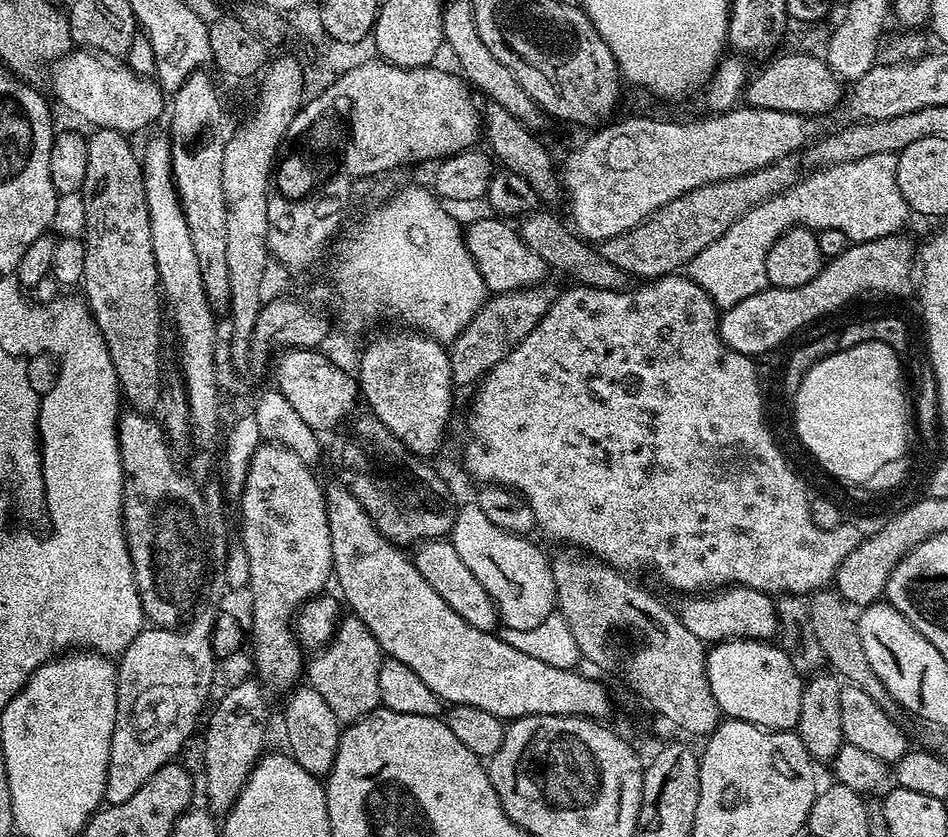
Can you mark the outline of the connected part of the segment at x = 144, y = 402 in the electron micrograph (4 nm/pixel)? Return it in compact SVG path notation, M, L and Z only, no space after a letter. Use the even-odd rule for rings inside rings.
M96 128L93 136L87 137L88 145L86 146L86 178L82 189L84 196L84 233L82 239L84 249L86 250L86 266L84 267L84 278L82 281L83 299L86 301L88 311L96 320L98 330L106 342L106 350L110 350L110 362L114 362L116 377L120 383L120 391L123 399L128 400L133 409L145 414L151 413L160 402L160 377L162 367L160 368L160 308L162 312L162 289L160 279L158 278L158 266L154 262L154 242L150 242L150 210L146 206L146 186L144 185L144 169L142 167L141 157L132 149L132 144L127 135L118 130L109 128Z

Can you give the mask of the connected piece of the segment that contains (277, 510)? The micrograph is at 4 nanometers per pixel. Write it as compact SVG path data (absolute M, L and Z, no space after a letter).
M271 442L261 443L256 448L254 458L251 459L250 470L247 471L246 486L243 487L243 496L238 502L240 508L240 524L242 532L242 540L240 540L241 547L246 550L246 556L250 558L250 578L248 579L247 591L252 592L252 628L250 624L250 640L256 643L256 672L255 675L259 677L265 685L271 686L273 684L276 688L284 688L288 690L297 683L296 680L301 679L302 673L306 668L305 657L300 657L300 648L302 649L301 641L297 639L294 631L294 613L300 605L307 602L311 596L321 595L325 591L324 588L333 579L334 573L332 570L332 554L333 547L330 543L330 528L328 509L325 507L324 488L322 484L316 480L312 474L313 469L306 465L293 451L286 450L280 444Z

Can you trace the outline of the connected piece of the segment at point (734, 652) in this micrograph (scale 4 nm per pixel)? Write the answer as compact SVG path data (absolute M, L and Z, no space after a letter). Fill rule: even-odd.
M723 640L707 649L706 659L710 690L725 717L750 722L770 732L795 729L805 681L780 646L767 640Z

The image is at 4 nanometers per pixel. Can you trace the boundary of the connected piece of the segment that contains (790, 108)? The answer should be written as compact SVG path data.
M788 52L785 54L785 56L777 55L775 58L777 60L772 60L769 62L768 65L764 68L764 73L761 74L761 76L753 75L751 79L749 79L747 85L746 85L746 100L748 96L747 103L751 105L753 108L761 108L762 110L782 110L783 112L793 112L794 114L798 114L799 116L806 116L809 118L820 118L820 115L823 114L823 112L828 112L831 110L832 107L839 105L842 100L842 88L840 92L840 87L842 87L842 81L839 76L835 76L830 69L828 69L828 63L823 60L819 55L816 56L807 56L804 52Z

